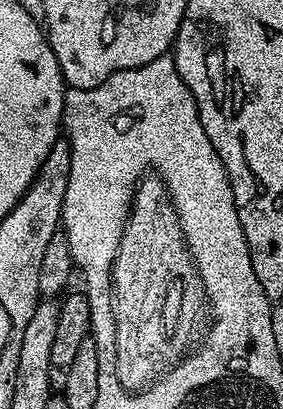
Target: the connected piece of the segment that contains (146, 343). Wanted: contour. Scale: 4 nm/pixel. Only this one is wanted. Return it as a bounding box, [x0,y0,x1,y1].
[110,178,206,393]

